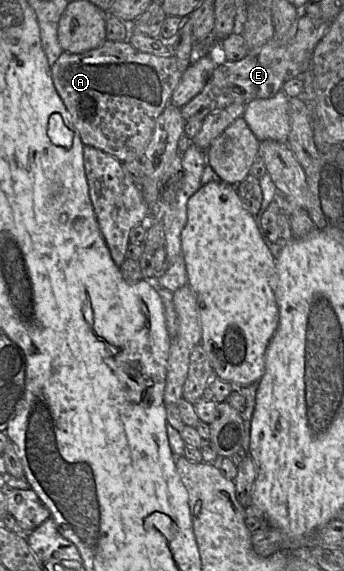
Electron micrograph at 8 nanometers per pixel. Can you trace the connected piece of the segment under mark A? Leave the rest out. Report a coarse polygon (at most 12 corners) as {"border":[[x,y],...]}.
{"border":[[106,39],[51,76],[82,143],[140,160],[190,64]]}

